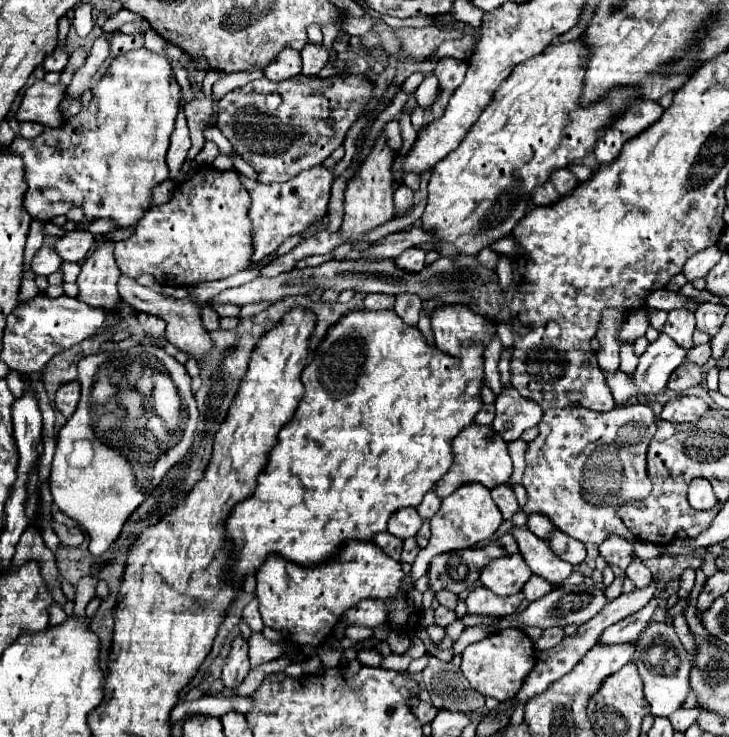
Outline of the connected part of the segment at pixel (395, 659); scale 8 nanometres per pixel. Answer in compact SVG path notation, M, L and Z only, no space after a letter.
M391 654L391 656L387 656L387 658L381 660L379 668L385 668L385 670L407 670L407 666L409 666L411 660L413 660L413 658L411 658L409 654L403 654L403 656Z

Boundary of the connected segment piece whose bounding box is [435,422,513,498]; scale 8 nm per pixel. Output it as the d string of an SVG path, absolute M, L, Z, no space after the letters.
M473 422L463 432L459 432L459 436L455 436L451 448L453 448L453 464L449 472L435 486L435 492L439 498L453 494L459 486L469 484L469 482L479 482L489 490L499 484L509 482L513 466L511 466L511 458L507 452L507 442L503 442L501 436L491 426L481 426Z

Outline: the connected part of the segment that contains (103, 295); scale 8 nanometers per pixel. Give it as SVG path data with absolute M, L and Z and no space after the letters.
M103 236L95 238L95 252L85 260L77 278L77 300L83 300L93 308L117 308L123 300L117 292L117 280L121 272L113 256L115 242L105 242Z

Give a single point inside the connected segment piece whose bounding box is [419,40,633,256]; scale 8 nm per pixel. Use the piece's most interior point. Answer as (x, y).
(534, 125)

